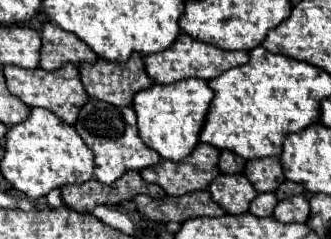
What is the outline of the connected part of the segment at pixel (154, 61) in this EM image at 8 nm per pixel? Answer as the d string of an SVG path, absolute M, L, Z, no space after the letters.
M179 35L179 39L173 43L173 47L161 51L161 53L153 53L145 57L145 69L147 75L155 81L155 83L175 83L181 79L189 79L189 77L199 77L205 81L215 79L217 75L221 75L223 71L235 67L235 65L245 65L249 61L249 53L247 51L225 51L225 49L217 49L209 43L201 43L191 39L189 35Z

